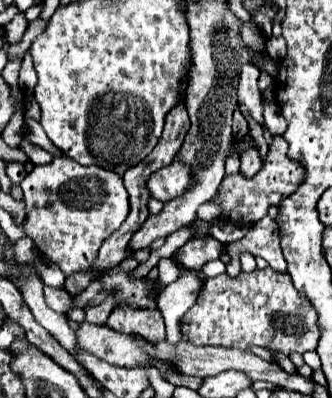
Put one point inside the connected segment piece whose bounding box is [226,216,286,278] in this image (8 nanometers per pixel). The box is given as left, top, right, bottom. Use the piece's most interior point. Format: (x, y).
(262, 239)

